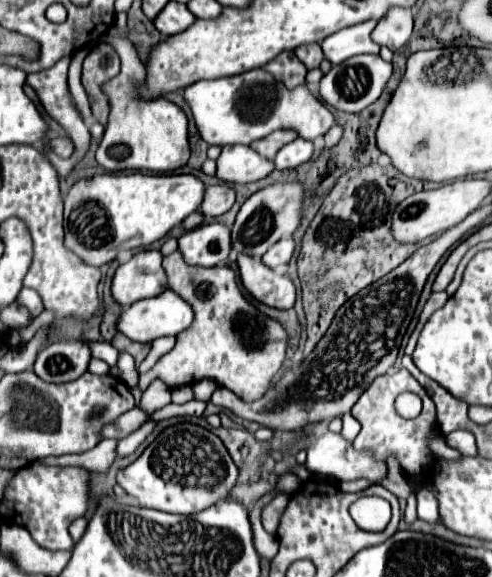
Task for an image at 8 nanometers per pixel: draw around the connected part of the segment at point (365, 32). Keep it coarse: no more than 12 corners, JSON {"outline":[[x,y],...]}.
{"outline":[[365,21],[329,35],[323,55],[339,65],[361,53],[379,53],[371,31]]}

